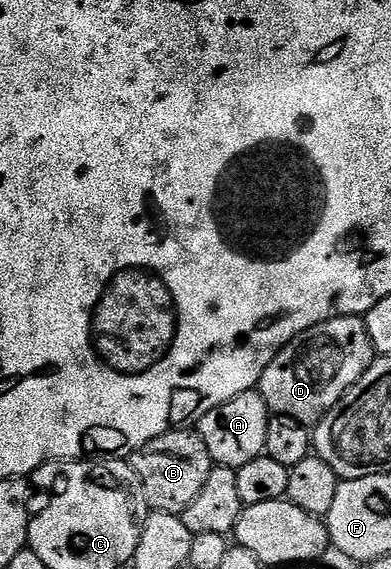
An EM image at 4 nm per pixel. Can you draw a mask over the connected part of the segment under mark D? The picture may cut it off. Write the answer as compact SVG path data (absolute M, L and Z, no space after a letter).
M331 315L329 320L304 330L278 351L264 370L260 391L271 413L314 426L360 382L375 359L363 317Z

